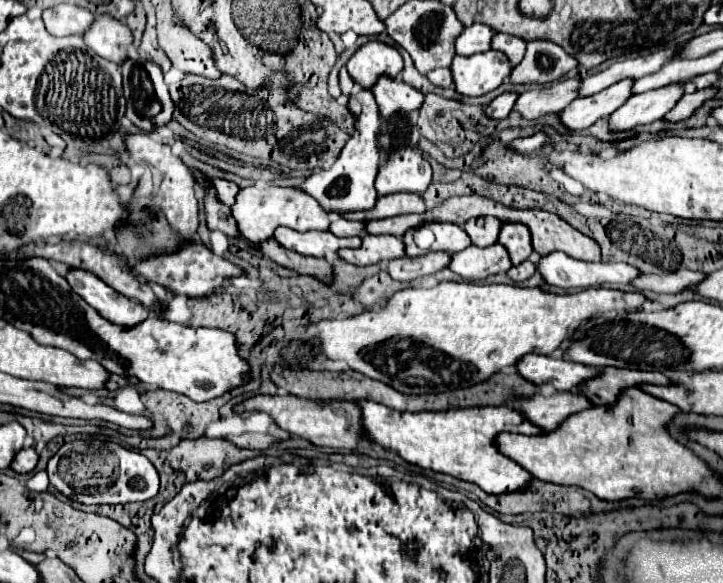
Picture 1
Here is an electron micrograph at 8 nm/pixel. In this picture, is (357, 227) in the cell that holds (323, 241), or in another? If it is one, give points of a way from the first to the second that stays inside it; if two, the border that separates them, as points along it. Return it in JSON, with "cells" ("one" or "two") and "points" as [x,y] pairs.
{"cells":"two","points":[[329,229],[333,234],[335,234],[335,236],[338,237],[362,237]]}

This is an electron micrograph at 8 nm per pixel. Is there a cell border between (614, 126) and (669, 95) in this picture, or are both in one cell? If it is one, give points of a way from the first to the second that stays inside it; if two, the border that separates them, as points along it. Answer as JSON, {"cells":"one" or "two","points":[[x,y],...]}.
{"cells":"one","points":[[642,116]]}

